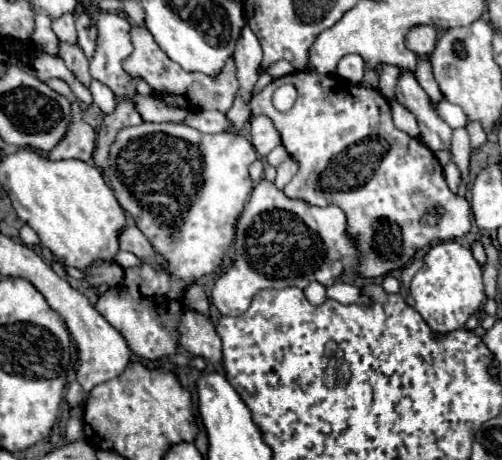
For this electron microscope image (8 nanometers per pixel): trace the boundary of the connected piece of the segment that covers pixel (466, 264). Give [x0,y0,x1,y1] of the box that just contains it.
[410,241,486,333]

